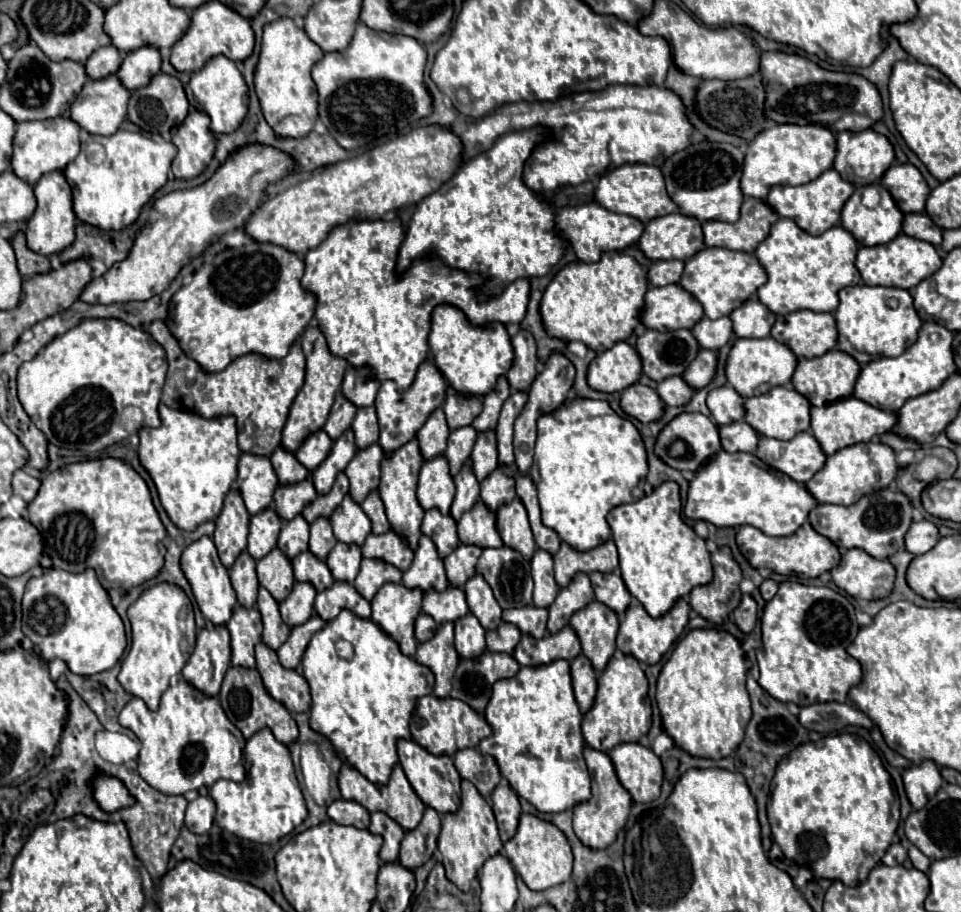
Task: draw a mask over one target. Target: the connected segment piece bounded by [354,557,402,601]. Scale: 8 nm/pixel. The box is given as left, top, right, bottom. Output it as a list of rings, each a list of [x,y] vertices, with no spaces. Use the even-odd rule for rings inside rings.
[[[364,557],[362,565],[360,565],[360,573],[354,579],[354,587],[358,587],[360,595],[366,595],[366,599],[372,601],[376,591],[388,581],[400,583],[402,581],[402,573],[394,565],[390,565],[390,563],[382,561],[382,559]]]

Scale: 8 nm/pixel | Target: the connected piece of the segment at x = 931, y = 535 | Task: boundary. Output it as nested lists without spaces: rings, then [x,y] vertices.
[[[920,521],[920,523],[912,523],[910,531],[906,533],[906,549],[912,555],[922,555],[926,551],[930,551],[940,539],[938,527],[932,521]]]

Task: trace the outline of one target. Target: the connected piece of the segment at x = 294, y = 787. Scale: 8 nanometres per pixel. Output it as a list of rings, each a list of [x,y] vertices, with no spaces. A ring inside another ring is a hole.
[[[262,727],[248,739],[244,757],[250,765],[248,779],[242,783],[220,779],[210,787],[210,797],[216,801],[216,823],[238,837],[256,843],[276,843],[280,837],[294,831],[308,815],[290,751],[268,727]]]

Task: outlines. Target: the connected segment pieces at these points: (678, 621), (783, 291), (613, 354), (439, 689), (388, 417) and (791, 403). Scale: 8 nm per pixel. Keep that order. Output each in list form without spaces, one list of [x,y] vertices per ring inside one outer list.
[[[678,599],[674,603],[674,607],[664,613],[662,617],[650,617],[646,613],[646,609],[640,605],[640,603],[634,603],[630,605],[624,615],[622,615],[622,621],[620,621],[620,631],[618,631],[618,649],[622,653],[628,653],[628,655],[634,655],[638,661],[644,661],[644,663],[658,663],[672,647],[674,639],[680,637],[680,633],[684,631],[686,623],[688,623],[688,613],[690,613],[690,605],[684,601],[684,599]]]
[[[778,219],[768,239],[754,253],[768,273],[768,283],[758,289],[758,299],[776,315],[788,315],[800,309],[834,313],[838,309],[838,291],[862,281],[854,265],[856,253],[858,243],[854,235],[840,225],[814,237],[802,231],[792,219]]]
[[[626,341],[616,343],[612,349],[604,353],[598,353],[596,359],[590,363],[588,371],[590,387],[602,393],[624,391],[626,387],[638,383],[640,377],[642,359],[638,351]]]
[[[442,623],[434,635],[434,639],[420,643],[414,655],[418,663],[432,669],[436,675],[434,695],[448,697],[450,695],[450,681],[458,665],[458,653],[454,647],[454,623]]]
[[[426,359],[420,367],[418,367],[418,373],[414,377],[414,383],[404,391],[396,391],[394,387],[394,381],[382,381],[380,383],[380,389],[378,389],[378,395],[376,395],[376,413],[378,413],[378,423],[380,423],[380,445],[384,449],[384,453],[392,453],[394,449],[402,447],[404,443],[408,443],[416,433],[418,429],[422,427],[422,423],[426,423],[428,415],[440,407],[444,403],[444,397],[446,397],[446,379],[444,375],[440,373],[440,369],[434,365],[432,359]]]
[[[790,385],[774,387],[764,395],[750,397],[744,401],[746,421],[764,437],[774,439],[792,439],[796,433],[810,429],[810,401],[804,395],[798,395]]]

